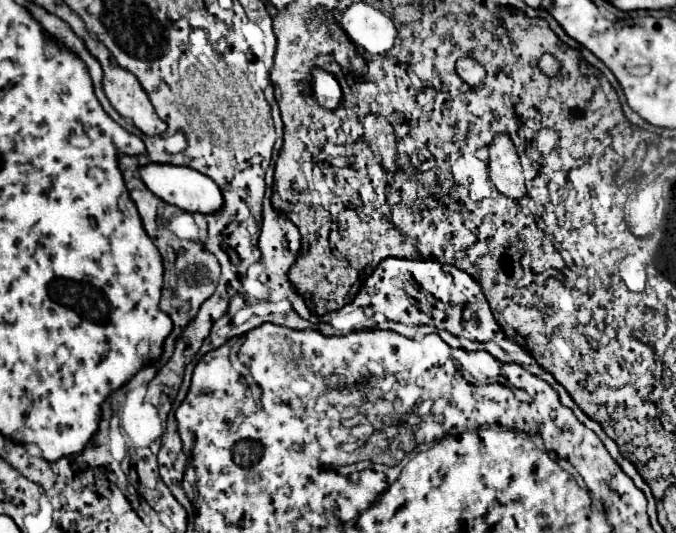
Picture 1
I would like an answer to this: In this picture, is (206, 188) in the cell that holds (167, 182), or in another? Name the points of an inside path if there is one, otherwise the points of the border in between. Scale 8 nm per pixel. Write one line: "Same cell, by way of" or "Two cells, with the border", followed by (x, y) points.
Same cell, by way of (186, 184)

